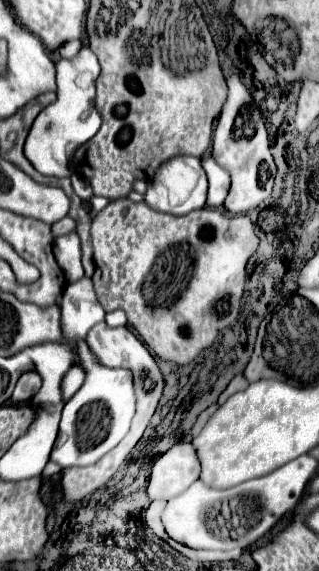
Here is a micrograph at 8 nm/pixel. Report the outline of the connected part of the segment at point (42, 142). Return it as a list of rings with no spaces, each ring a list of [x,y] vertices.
[[[82,47],[80,53],[72,59],[60,59],[56,63],[56,85],[58,85],[58,99],[50,105],[46,105],[38,117],[34,119],[34,125],[30,129],[30,135],[24,145],[24,155],[34,165],[36,171],[50,175],[50,177],[70,177],[70,157],[74,151],[92,139],[100,129],[100,113],[94,109],[94,95],[96,95],[96,77],[100,73],[100,65],[96,55]]]

